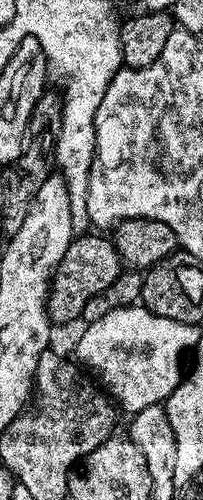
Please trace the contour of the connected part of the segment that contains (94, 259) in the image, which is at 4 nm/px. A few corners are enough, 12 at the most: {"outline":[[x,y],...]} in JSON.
{"outline":[[77,235],[51,277],[53,325],[122,273],[107,235]]}

